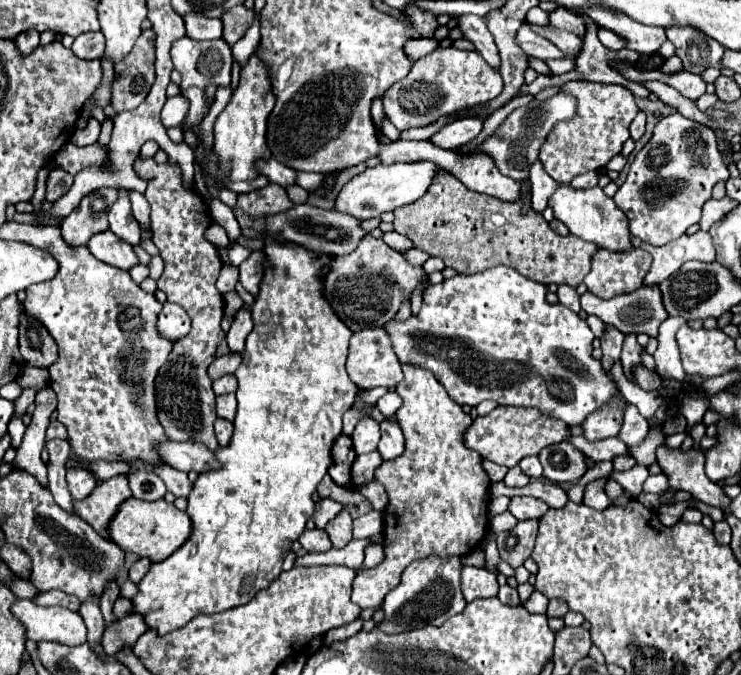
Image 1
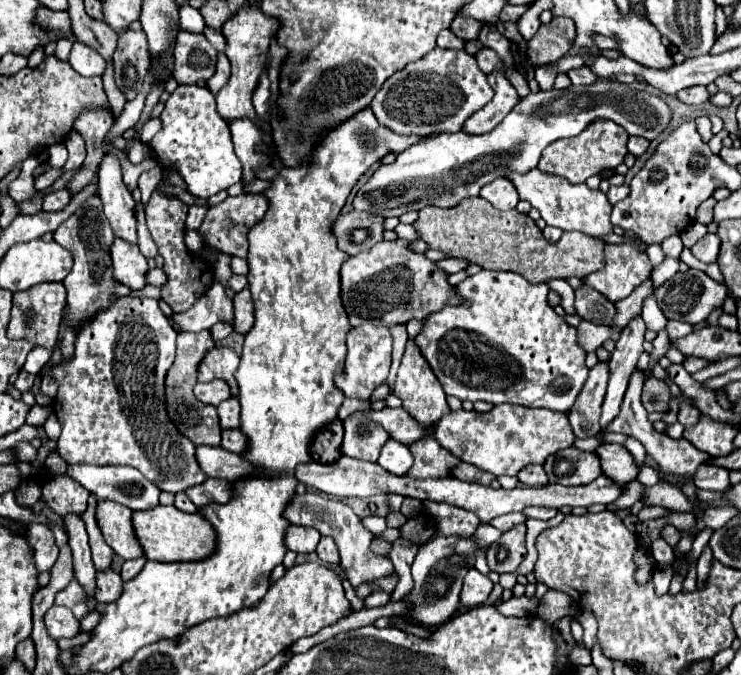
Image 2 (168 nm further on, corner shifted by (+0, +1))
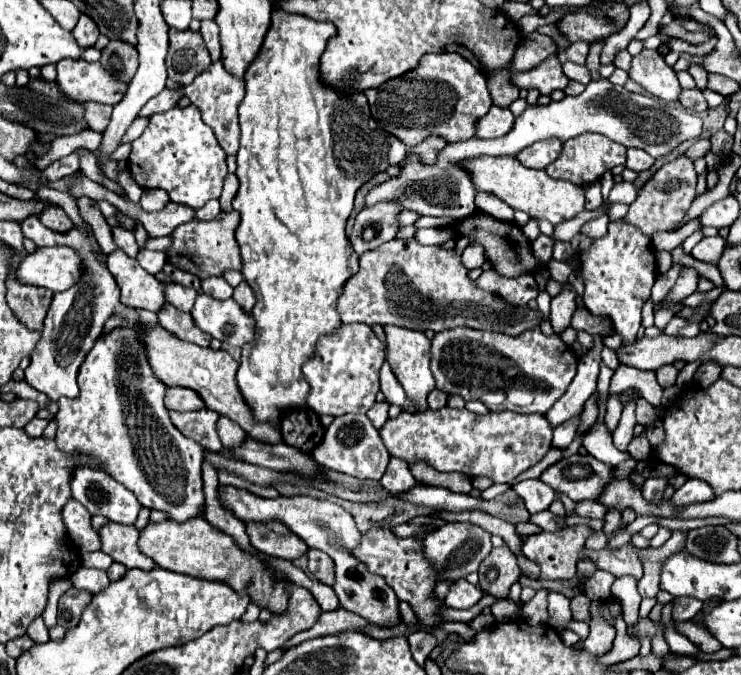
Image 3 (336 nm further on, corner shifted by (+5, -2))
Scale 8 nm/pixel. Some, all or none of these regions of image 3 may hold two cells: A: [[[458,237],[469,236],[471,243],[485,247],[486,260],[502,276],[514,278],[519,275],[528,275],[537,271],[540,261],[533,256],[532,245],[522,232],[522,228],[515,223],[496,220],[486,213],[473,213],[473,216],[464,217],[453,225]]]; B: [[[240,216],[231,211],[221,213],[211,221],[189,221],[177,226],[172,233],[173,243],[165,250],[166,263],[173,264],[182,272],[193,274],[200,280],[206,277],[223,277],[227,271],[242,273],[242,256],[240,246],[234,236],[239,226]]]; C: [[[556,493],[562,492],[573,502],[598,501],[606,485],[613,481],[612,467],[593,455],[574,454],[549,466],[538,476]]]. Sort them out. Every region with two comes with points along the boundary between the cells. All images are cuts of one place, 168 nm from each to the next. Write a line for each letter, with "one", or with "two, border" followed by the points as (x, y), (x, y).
A: one
B: one
C: one

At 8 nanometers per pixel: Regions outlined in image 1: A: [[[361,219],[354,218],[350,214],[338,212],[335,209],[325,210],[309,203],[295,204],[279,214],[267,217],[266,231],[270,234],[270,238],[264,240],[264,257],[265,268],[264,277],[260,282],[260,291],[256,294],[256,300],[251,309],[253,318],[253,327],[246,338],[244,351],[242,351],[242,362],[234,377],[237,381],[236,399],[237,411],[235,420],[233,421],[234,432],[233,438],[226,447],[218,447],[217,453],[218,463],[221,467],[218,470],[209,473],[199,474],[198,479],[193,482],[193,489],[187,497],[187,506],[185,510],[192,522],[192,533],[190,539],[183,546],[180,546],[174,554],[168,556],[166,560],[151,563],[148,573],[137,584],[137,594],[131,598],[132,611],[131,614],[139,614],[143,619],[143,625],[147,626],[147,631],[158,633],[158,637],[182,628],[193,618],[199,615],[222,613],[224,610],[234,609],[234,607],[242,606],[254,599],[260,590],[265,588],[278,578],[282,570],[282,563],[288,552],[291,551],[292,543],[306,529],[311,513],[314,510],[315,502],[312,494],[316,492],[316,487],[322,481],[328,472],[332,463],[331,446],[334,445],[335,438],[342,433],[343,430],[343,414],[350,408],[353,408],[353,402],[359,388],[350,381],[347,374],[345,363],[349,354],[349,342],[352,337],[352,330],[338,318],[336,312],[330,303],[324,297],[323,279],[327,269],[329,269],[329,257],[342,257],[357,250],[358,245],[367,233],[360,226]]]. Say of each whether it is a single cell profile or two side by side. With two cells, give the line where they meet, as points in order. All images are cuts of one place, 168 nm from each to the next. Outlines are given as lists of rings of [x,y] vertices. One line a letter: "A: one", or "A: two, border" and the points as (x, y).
A: two, border (270, 235), (278, 234), (295, 243), (306, 245), (316, 252), (324, 253), (328, 257)

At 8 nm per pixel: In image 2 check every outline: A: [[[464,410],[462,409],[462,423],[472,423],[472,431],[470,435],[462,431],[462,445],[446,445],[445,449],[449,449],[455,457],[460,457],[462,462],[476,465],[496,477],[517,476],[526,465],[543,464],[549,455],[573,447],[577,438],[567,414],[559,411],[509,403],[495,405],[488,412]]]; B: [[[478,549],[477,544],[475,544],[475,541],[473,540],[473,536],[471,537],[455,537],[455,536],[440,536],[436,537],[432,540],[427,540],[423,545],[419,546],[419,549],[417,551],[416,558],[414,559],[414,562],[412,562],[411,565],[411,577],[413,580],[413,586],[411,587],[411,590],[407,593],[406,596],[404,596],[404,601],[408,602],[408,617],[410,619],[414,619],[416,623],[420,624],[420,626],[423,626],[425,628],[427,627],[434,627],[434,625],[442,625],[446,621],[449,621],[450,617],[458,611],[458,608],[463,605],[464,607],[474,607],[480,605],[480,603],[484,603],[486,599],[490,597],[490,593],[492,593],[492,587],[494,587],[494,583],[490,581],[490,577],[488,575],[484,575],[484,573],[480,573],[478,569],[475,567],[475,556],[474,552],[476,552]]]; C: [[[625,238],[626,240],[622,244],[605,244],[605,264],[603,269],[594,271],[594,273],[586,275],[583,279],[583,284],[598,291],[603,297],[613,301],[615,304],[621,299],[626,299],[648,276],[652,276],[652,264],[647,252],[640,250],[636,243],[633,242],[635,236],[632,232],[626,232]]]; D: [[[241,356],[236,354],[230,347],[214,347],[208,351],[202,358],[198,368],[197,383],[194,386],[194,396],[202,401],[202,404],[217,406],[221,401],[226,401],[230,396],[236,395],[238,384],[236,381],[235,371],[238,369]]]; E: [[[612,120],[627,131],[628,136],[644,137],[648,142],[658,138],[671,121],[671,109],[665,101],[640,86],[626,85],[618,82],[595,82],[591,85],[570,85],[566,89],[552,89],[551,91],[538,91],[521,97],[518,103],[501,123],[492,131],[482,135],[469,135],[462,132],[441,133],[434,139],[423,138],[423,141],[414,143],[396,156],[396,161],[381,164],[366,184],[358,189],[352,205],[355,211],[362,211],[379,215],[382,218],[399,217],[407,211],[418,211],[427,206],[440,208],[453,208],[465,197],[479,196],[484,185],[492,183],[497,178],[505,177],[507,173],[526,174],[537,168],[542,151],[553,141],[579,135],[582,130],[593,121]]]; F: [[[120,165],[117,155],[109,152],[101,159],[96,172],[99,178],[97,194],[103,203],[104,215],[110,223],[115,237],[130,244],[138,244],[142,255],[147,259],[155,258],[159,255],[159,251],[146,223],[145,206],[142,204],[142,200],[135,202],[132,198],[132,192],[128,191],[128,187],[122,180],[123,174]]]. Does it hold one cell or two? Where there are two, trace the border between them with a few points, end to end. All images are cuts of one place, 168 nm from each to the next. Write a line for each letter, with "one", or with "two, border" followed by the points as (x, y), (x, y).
A: one
B: two, border (474, 567), (463, 576), (459, 592), (459, 602), (461, 604)
C: one
D: two, border (199, 382), (221, 378), (227, 383), (233, 394)
E: one
F: two, border (135, 202), (134, 215), (137, 243)

